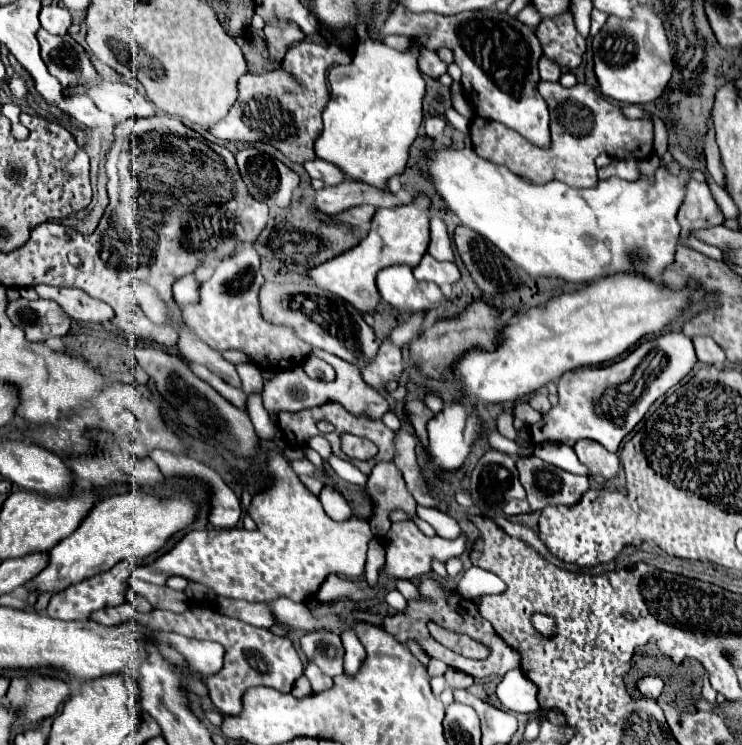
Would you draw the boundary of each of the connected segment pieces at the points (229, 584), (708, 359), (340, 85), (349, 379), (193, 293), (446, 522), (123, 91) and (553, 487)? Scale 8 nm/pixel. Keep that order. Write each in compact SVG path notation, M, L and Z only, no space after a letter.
M268 450L266 468L272 474L272 484L258 492L246 510L256 522L256 530L192 530L152 564L134 564L132 574L138 580L158 586L164 586L176 574L212 588L216 596L248 602L270 602L278 596L304 602L316 594L328 574L350 580L360 578L372 538L369 522L356 518L344 522L332 520L324 512L318 496L306 490L280 450Z
M696 336L696 338L692 338L692 342L694 342L696 356L698 356L700 362L720 366L726 360L724 350L720 346L716 346L716 342L712 338L708 338L708 336Z
M359 20L356 27L358 43L352 62L348 66L330 68L330 100L322 112L324 130L316 140L316 154L318 158L340 166L352 180L362 180L376 188L386 188L388 178L404 172L408 150L418 138L422 124L422 98L426 94L426 82L418 66L418 56L424 46L420 40L414 40L408 50L398 52L369 37L364 27L364 21Z
M317 350L313 351L313 356L316 356L325 362L329 363L337 372L338 362L338 376L334 382L320 382L320 380L310 380L308 376L304 376L302 368L296 366L292 370L284 370L284 372L277 372L274 378L265 380L265 394L264 394L264 408L268 414L278 414L282 410L286 412L298 412L298 410L304 410L304 408L314 408L314 406L320 406L324 402L340 402L348 412L352 414L366 414L370 418L376 418L380 420L382 414L386 414L390 410L386 398L374 390L372 386L368 386L360 374L360 370L348 362L344 362L341 358L334 356L330 353L318 354Z
M192 274L182 276L180 280L176 280L176 284L174 284L174 300L176 300L178 306L196 304L200 300L200 282Z
M418 506L418 516L422 520L426 520L438 536L446 538L446 540L454 540L456 536L460 536L460 526L454 518L450 518L448 514L444 514L438 508L426 508L426 506Z
M102 80L100 84L88 90L88 96L102 112L108 112L118 120L130 120L136 116L150 118L156 114L156 108L152 106L152 102L140 96L130 84Z
M528 456L528 458L520 458L518 460L518 472L520 472L520 480L522 486L526 488L526 500L512 500L506 504L504 512L508 516L514 514L522 514L522 512L534 512L534 510L544 510L550 504L576 504L583 494L589 489L589 478L584 475L577 475L562 470L558 466L552 466L536 456Z

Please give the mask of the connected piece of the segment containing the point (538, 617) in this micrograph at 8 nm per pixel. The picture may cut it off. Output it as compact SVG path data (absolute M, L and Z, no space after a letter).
M534 614L534 616L531 617L531 622L537 632L544 634L544 636L552 636L552 632L554 632L554 622L552 622L552 618L548 618L548 616L543 614Z

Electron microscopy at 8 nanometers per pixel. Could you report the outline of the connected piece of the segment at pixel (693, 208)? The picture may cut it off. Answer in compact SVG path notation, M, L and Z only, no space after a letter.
M690 180L686 186L686 198L678 210L678 222L682 226L680 236L685 238L694 228L710 228L724 222L724 214L716 206L706 182Z

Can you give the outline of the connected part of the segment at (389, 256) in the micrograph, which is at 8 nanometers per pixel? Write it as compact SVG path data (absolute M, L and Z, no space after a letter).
M422 194L414 202L400 208L378 208L372 218L372 230L368 236L358 246L342 252L340 256L334 256L332 260L310 268L306 280L322 290L338 294L362 314L376 312L380 304L376 274L382 268L398 264L416 268L428 248L428 206L430 200Z

